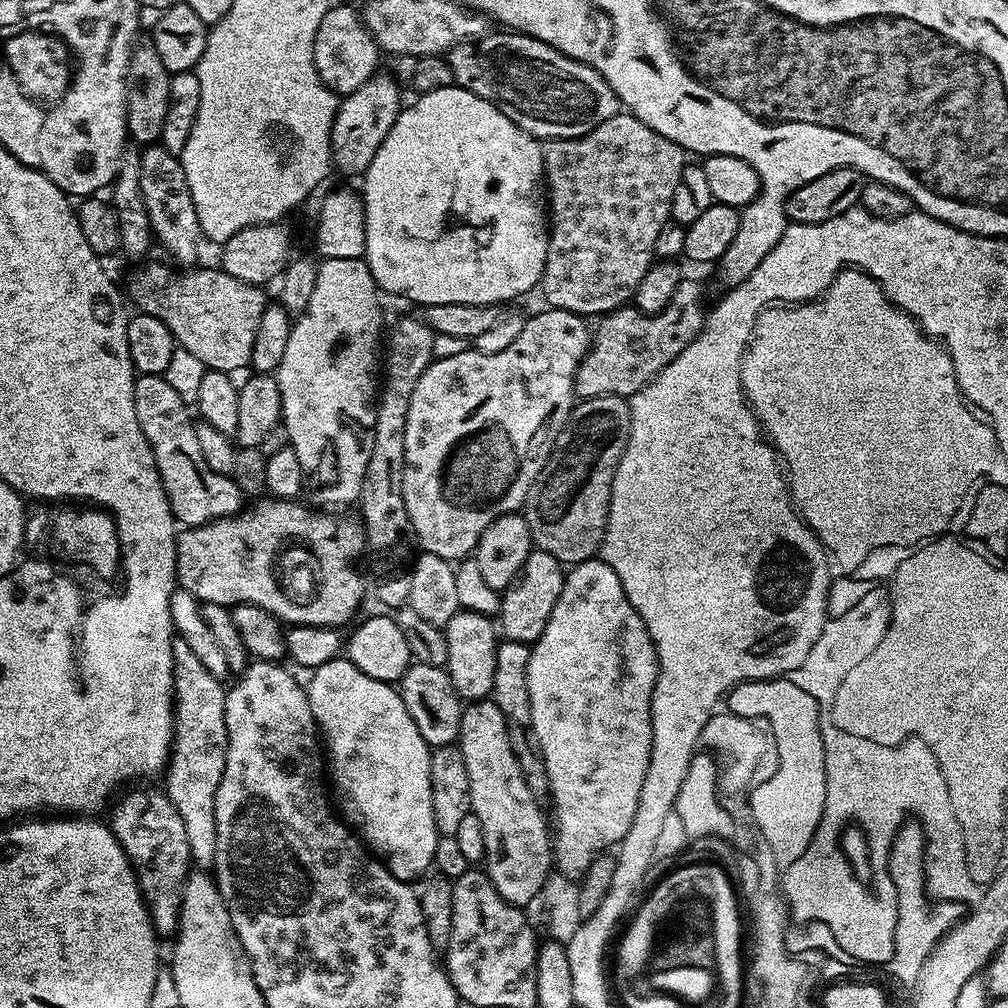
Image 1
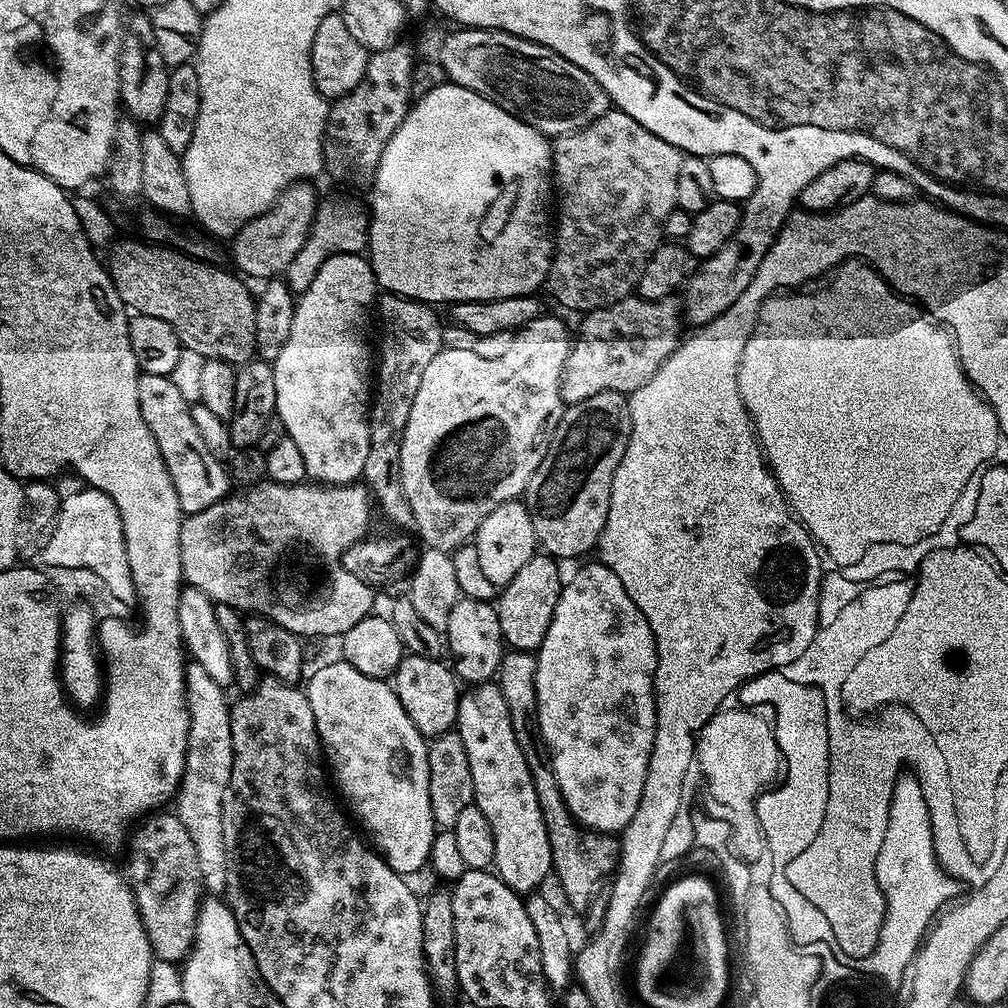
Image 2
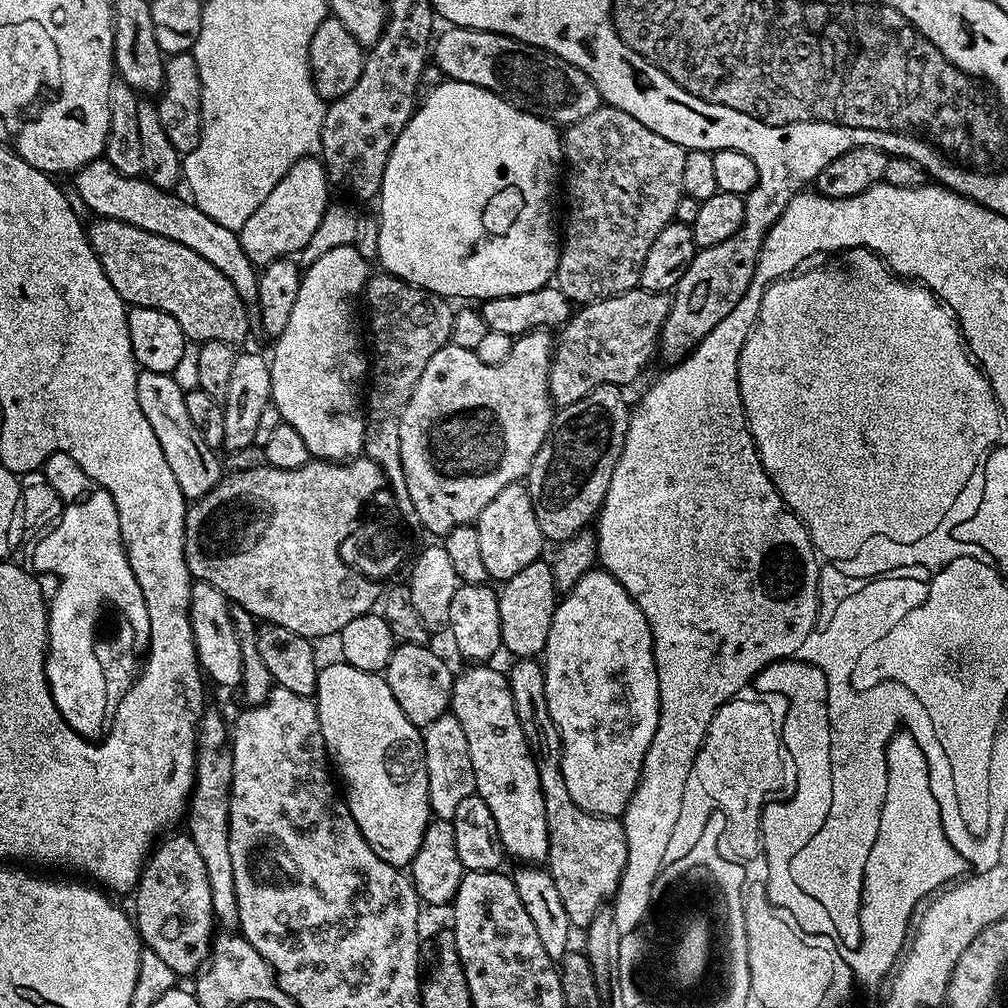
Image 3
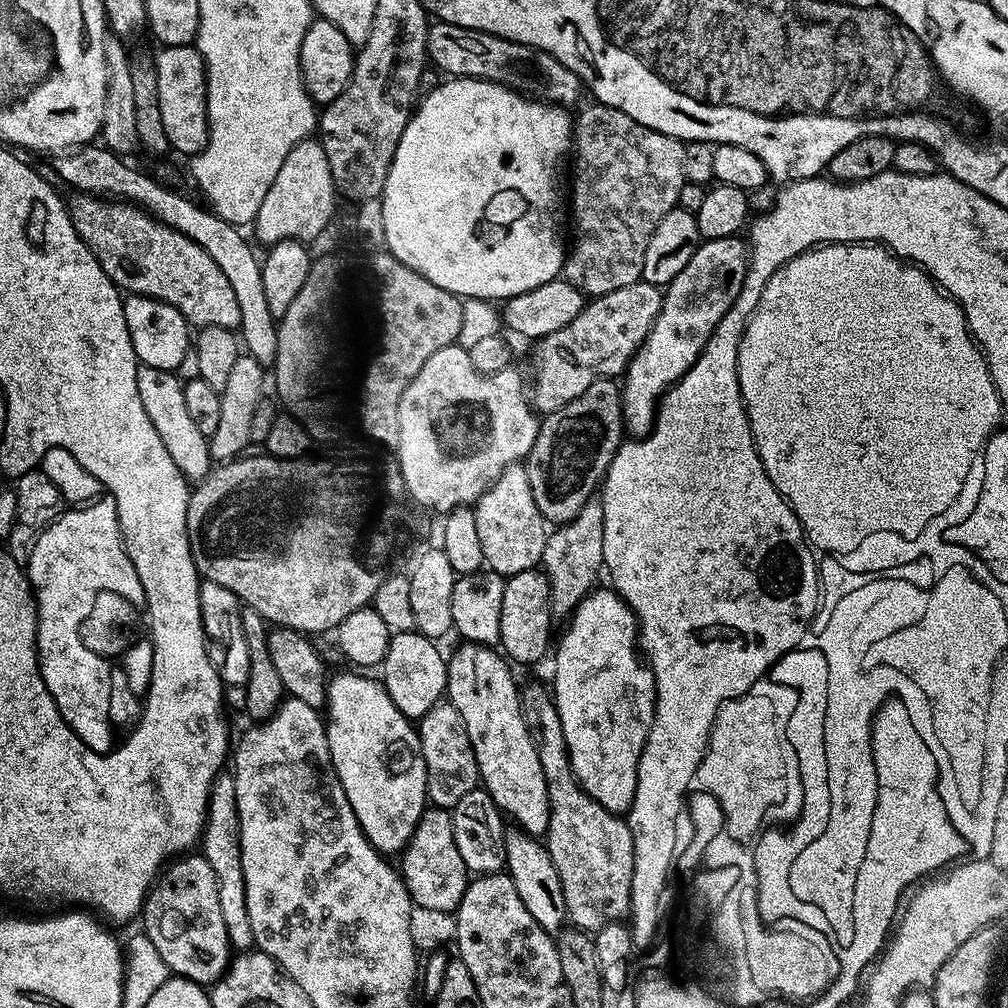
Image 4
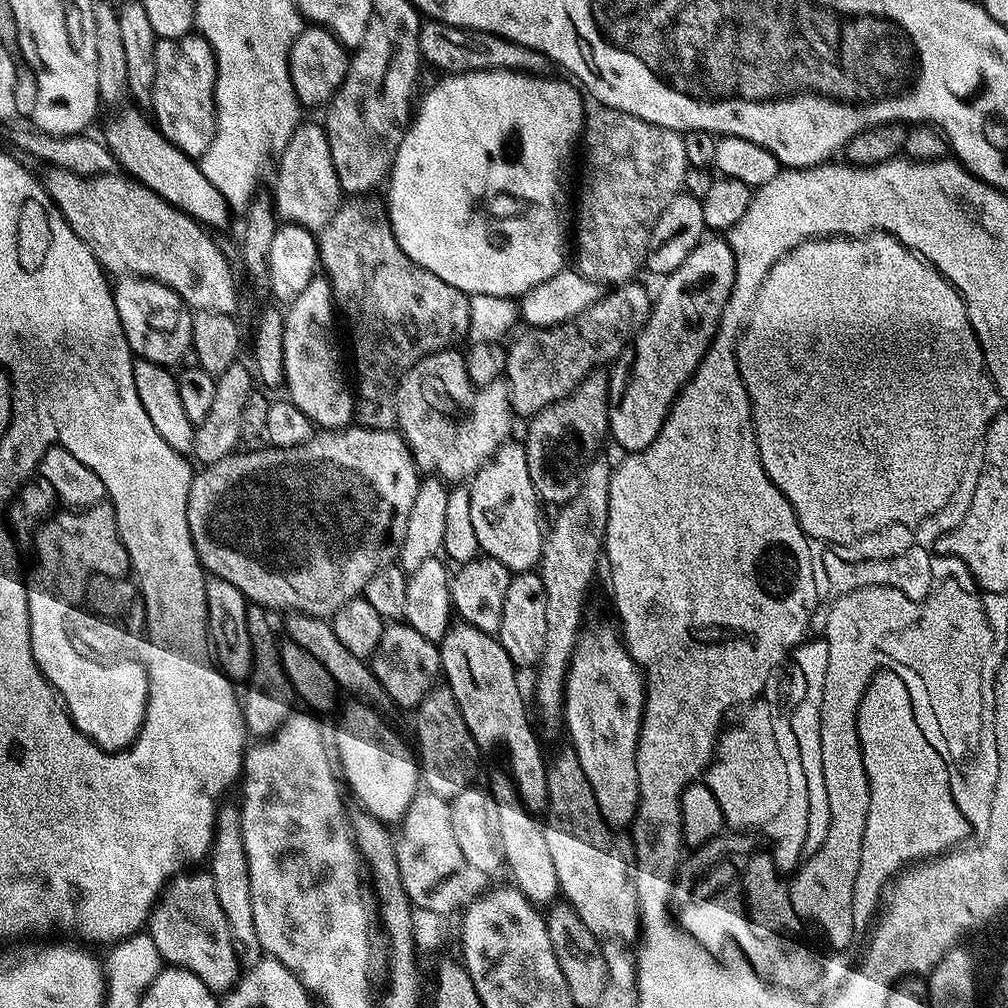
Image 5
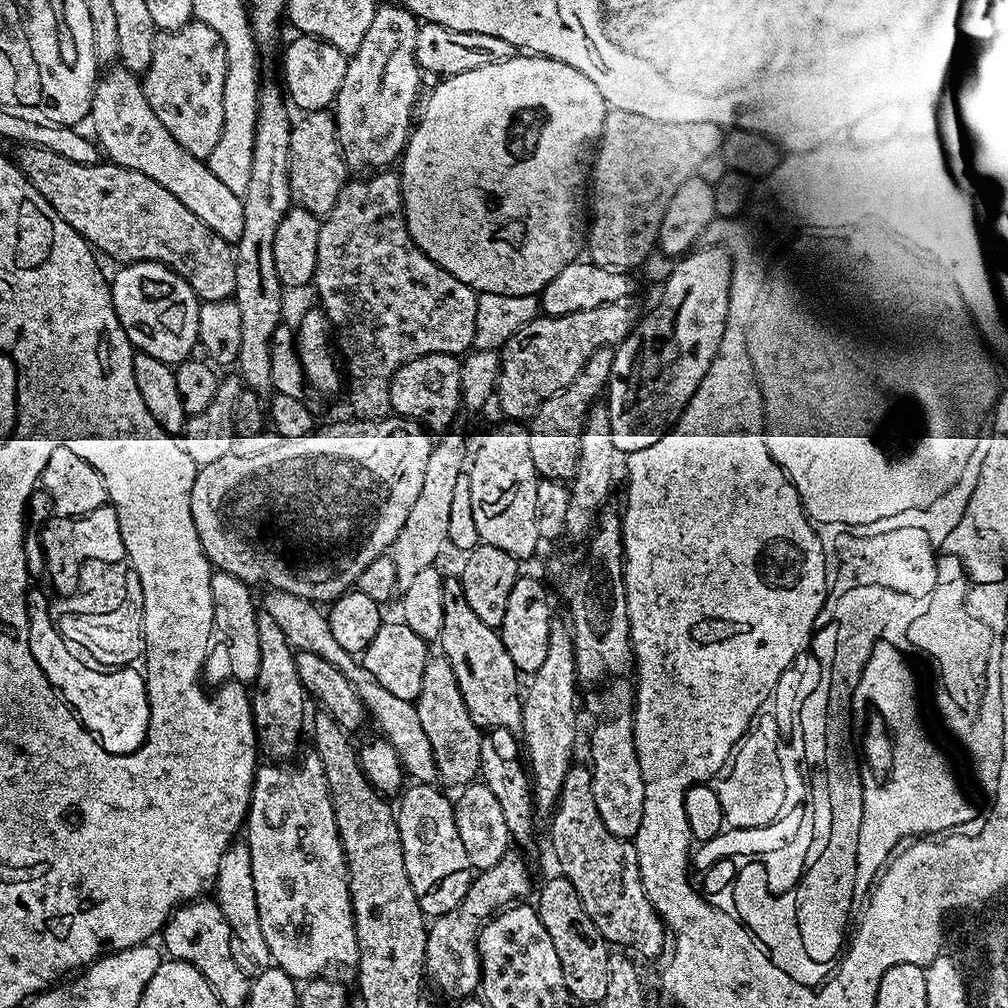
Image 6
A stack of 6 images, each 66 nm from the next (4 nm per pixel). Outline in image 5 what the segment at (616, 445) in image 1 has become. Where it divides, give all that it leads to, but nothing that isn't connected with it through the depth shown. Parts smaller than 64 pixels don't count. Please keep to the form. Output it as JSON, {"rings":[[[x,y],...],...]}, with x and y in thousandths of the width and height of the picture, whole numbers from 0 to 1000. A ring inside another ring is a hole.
{"rings":[[[588,367],[567,392],[542,403],[523,418],[524,434],[519,434],[518,439],[522,446],[526,478],[530,478],[533,493],[541,501],[559,502],[569,494],[569,490],[573,490],[580,464],[594,449],[591,447],[595,439],[604,436],[603,375],[602,368]]]}

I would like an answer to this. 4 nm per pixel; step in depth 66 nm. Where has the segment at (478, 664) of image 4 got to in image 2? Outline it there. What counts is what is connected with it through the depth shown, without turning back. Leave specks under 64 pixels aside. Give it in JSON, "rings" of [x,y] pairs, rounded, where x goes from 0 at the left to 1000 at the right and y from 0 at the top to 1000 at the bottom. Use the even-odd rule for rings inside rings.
{"rings":[[[495,678],[470,679],[463,686],[454,696],[450,722],[458,732],[458,740],[462,740],[468,793],[474,804],[482,810],[489,825],[490,864],[511,885],[528,887],[543,869],[545,872],[548,865],[548,844],[542,827],[542,815],[538,815],[538,804],[534,800],[534,788],[530,788],[530,772],[526,772],[526,760],[522,760],[522,752],[518,752],[518,740],[514,740],[514,732],[510,732],[510,720],[506,720],[506,704],[502,704],[502,692],[498,692]]]}

